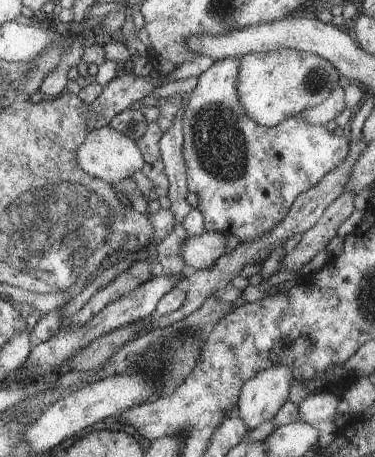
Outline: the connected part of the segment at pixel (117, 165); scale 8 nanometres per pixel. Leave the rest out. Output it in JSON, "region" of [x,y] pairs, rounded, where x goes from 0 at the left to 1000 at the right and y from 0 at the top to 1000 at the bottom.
{"region":[[[291,276],[243,284],[211,324],[211,361],[235,379],[283,400],[312,405],[323,394],[349,389],[384,365],[384,339],[360,306]]]}

